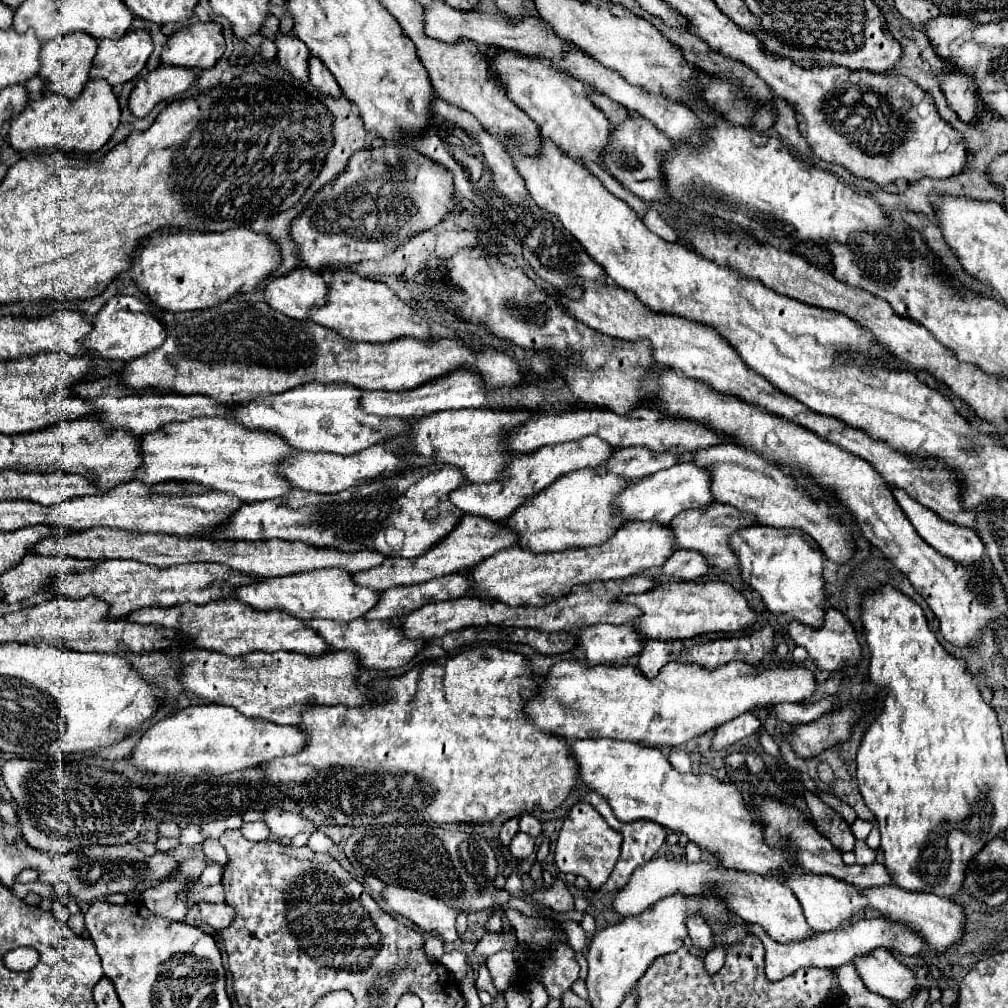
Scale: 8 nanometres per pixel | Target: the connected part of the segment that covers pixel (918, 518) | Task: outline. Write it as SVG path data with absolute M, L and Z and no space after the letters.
M893 489L893 495L895 495L897 503L901 505L901 509L905 511L907 519L911 521L911 525L915 527L915 531L917 531L933 549L937 549L941 555L945 555L945 557L949 557L949 559L953 559L955 563L965 565L965 567L967 567L967 565L973 565L973 563L979 563L979 561L983 559L985 547L983 547L981 539L977 537L977 533L975 533L973 529L961 527L961 525L953 525L953 523L949 523L949 521L937 517L933 511L925 509L923 505L917 505L917 501L913 501L911 497L905 497L905 493L897 493L897 489Z

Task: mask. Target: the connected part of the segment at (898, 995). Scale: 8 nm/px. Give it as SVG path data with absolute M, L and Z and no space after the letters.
M875 949L873 953L855 957L853 965L867 989L895 1003L905 1001L917 989L913 973L887 949Z

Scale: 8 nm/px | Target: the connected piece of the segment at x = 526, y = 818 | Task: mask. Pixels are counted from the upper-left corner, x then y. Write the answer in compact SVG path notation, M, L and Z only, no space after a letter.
M523 813L523 815L519 817L519 831L527 833L527 835L531 835L531 837L537 837L537 835L543 833L543 827L541 827L541 823L539 823L537 817L533 817L533 815L529 815L529 813Z

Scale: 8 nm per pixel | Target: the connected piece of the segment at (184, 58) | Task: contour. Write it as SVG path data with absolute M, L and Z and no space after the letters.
M193 23L175 31L161 51L161 61L167 65L181 65L189 69L213 67L225 51L225 39L221 25Z

